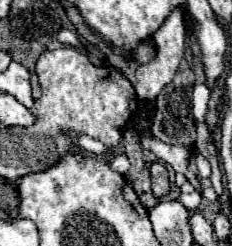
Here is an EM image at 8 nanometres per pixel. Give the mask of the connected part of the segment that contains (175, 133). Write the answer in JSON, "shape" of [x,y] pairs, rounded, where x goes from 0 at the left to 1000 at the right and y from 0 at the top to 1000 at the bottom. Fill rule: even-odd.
{"shape":[[[802,248],[776,256],[750,329],[724,337],[672,394],[672,451],[655,467],[655,516],[647,541],[724,581],[724,589],[776,589],[776,598],[836,598],[845,581],[845,500],[828,467],[828,354],[836,354],[836,297]]]}

